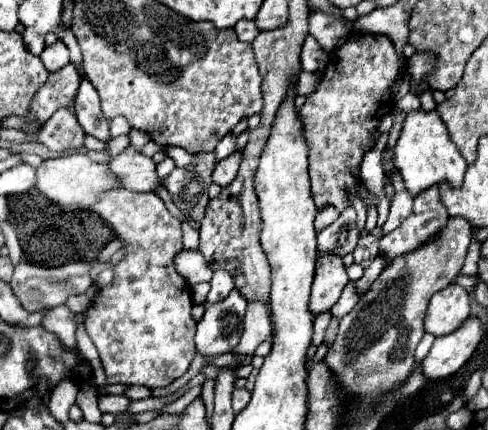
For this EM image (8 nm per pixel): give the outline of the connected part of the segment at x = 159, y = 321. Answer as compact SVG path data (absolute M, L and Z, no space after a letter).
M117 190L117 192L105 192L101 200L93 208L81 208L81 206L61 206L63 212L79 212L89 210L99 214L115 232L115 236L123 242L125 256L123 260L113 268L115 280L109 292L109 286L101 288L85 318L85 328L91 340L95 342L107 384L143 384L147 388L165 388L175 378L183 376L195 358L193 352L193 336L197 322L191 316L191 290L189 284L179 276L174 266L174 257L183 250L181 242L181 220L171 216L163 200L153 192L131 192L131 190Z

